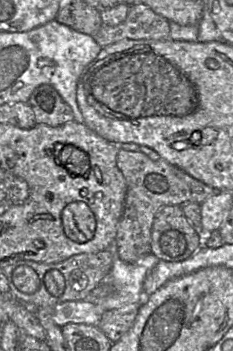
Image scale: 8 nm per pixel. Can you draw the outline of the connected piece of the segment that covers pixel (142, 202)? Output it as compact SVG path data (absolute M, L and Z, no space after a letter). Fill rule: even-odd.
M119 149L117 165L126 180L127 194L114 247L109 249L128 263L133 263L151 253L152 225L159 209L168 205L183 205L188 202L201 204L215 192L212 187L162 158L152 160L141 151Z

